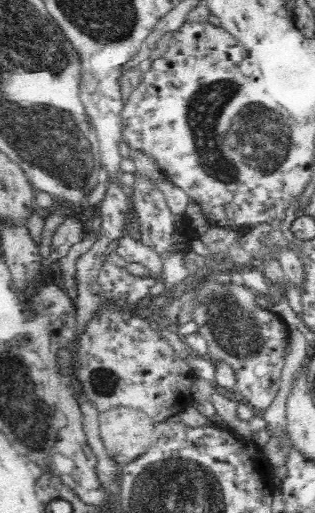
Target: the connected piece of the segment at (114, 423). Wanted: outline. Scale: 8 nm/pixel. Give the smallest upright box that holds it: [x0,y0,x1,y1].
[97,406,155,464]

